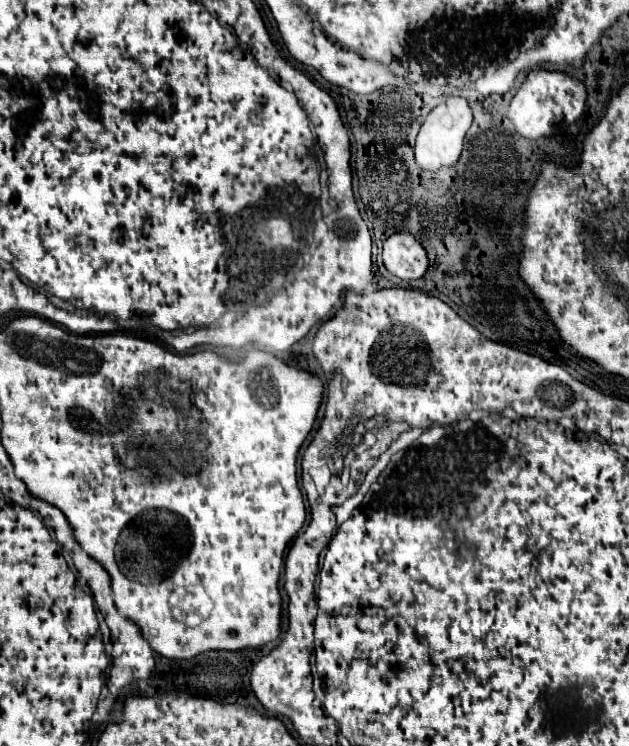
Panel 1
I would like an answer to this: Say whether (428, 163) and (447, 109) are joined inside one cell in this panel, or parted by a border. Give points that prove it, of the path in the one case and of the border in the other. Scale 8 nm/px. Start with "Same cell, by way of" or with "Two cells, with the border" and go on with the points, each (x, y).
Same cell, by way of (437, 136)

